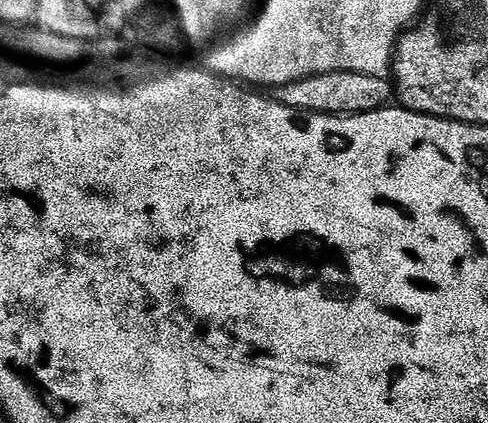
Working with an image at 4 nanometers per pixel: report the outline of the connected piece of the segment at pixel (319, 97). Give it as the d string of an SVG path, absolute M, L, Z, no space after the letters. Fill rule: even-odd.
M322 73L275 87L274 90L276 102L287 107L304 113L336 114L340 117L381 110L391 103L393 96L394 86L388 78L366 76L364 73Z

